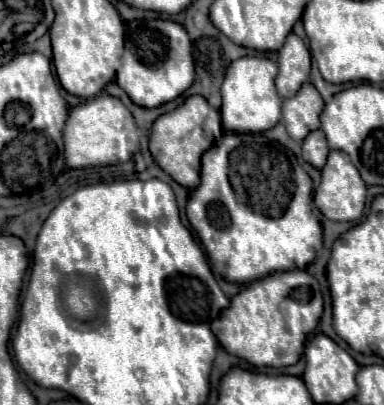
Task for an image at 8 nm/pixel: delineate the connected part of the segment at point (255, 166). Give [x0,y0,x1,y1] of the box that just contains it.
[187,132,321,283]

